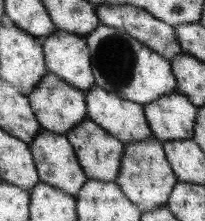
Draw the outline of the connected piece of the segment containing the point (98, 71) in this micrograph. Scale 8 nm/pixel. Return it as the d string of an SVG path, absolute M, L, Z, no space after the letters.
M99 25L84 39L89 52L93 83L103 91L112 92L140 106L175 92L176 81L169 62L122 30Z

